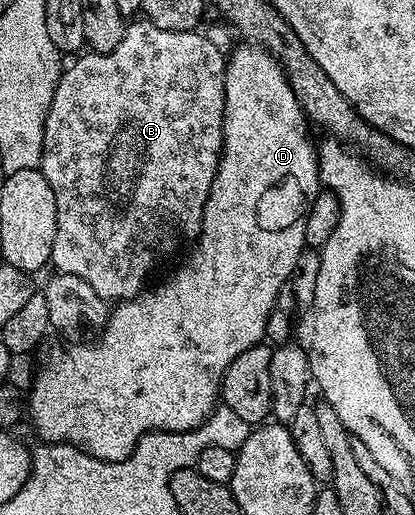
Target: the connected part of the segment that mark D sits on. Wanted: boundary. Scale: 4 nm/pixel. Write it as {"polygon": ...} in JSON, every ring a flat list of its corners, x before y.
{"polygon":[[240,45,227,56,224,69,224,151,220,154,220,164,214,177,214,185,210,189,210,197,206,201,206,209,202,217,200,233,191,248,192,256,173,273,172,279,160,283,157,287,149,286,141,290,133,299,117,302,103,324,100,336,93,343,72,343,69,347,52,347,48,356,40,363,36,371,36,380,32,383,32,392,26,395,26,415,32,418,32,427,45,443,69,443,71,447,80,447,95,459,107,463,117,463,129,459,132,450,138,445,142,436,152,431,192,431,208,420,208,416,216,410,222,395,222,384,226,369,238,357,238,353,246,353,246,349,255,347,265,338,264,330,270,317,270,309,276,299,281,298,286,284,294,273,294,265,298,265,298,257,306,249,304,234,306,233,306,217,314,205,317,195,322,190,320,182,320,160,317,148,312,147,312,139,308,136,309,120,294,89,288,80,284,67,264,47,259,45]]}

